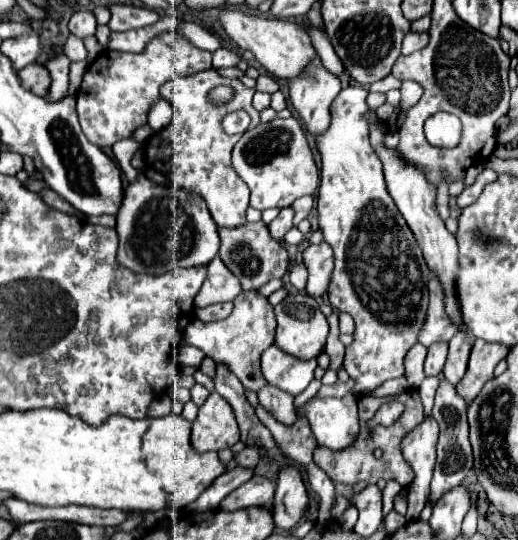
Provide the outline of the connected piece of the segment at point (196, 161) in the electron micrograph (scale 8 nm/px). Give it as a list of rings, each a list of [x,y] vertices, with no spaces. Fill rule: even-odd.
[[[208,69],[192,77],[170,79],[168,83],[164,83],[160,93],[174,105],[176,117],[170,123],[170,127],[150,135],[142,143],[146,165],[168,175],[174,185],[200,195],[206,201],[208,211],[218,227],[244,225],[250,191],[246,183],[232,171],[232,165],[230,165],[230,153],[236,141],[240,139],[240,135],[226,135],[220,127],[220,121],[226,113],[244,109],[252,117],[252,127],[256,127],[260,123],[260,115],[252,107],[254,89],[244,87],[238,79],[220,77],[214,69]],[[220,85],[230,87],[234,91],[234,97],[222,105],[216,105],[210,101],[210,91]]]

